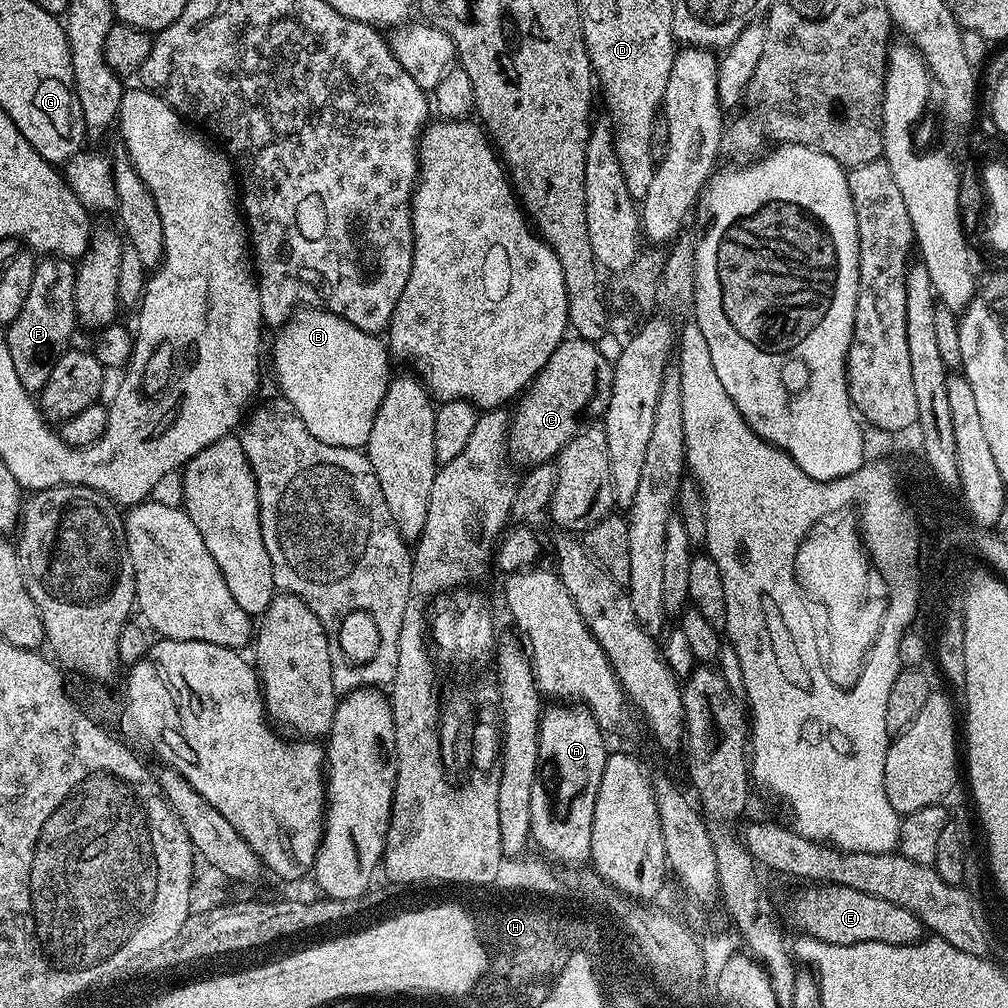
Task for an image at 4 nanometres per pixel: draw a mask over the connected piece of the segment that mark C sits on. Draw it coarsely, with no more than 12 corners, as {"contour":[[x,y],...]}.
{"contour":[[565,337],[510,418],[513,451],[549,463],[594,400],[608,404],[613,363]]}

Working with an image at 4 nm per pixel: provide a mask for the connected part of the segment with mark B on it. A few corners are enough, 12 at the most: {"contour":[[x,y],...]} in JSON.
{"contour":[[311,306],[275,336],[279,395],[363,449],[388,389],[377,333]]}

